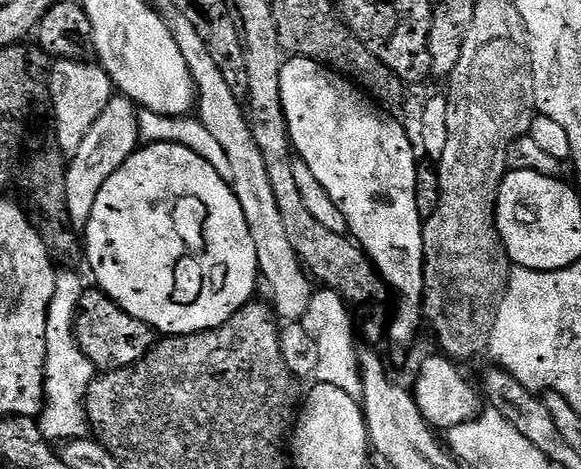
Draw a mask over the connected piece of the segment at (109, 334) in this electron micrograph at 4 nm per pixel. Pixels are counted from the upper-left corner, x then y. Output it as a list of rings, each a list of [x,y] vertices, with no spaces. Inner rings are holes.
[[[98,286],[88,287],[79,299],[79,305],[75,308],[75,341],[89,358],[89,362],[100,373],[113,372],[116,368],[128,368],[137,363],[157,343],[157,333],[145,322],[133,318],[113,298],[109,298]]]

